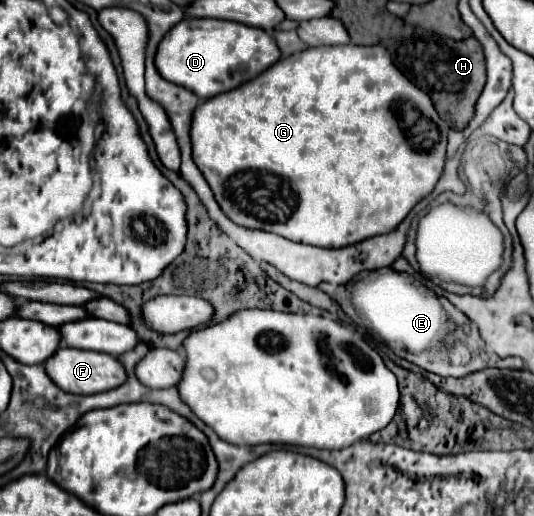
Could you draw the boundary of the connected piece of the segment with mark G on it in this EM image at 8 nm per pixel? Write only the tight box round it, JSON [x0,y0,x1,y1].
[190,43,448,249]

